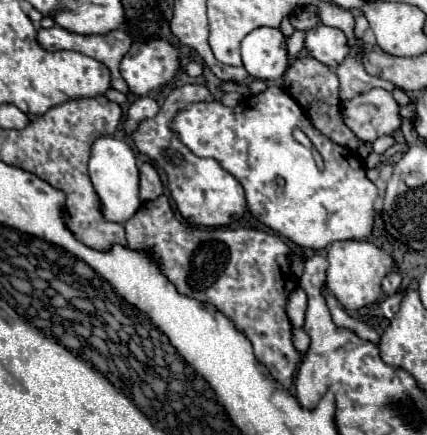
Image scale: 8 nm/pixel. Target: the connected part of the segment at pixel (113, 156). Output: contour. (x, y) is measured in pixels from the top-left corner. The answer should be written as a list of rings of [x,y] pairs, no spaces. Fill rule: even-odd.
[[[99,136],[95,144],[91,146],[91,158],[89,158],[89,176],[91,182],[103,202],[103,216],[111,222],[127,222],[141,206],[139,200],[139,170],[137,170],[137,158],[133,148],[115,136]]]

